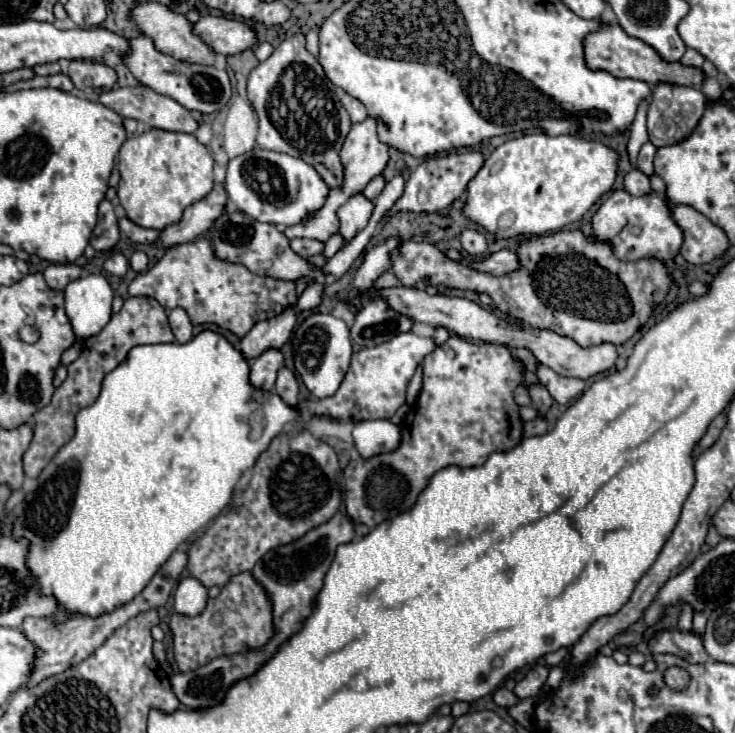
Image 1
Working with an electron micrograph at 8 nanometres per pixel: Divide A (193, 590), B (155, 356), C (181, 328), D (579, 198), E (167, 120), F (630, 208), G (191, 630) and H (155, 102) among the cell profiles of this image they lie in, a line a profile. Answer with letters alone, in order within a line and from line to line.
A
B
C
D
E H
F
G

